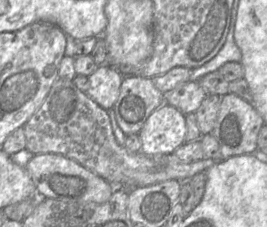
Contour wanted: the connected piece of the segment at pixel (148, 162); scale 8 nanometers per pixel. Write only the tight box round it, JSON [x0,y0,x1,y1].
[22,77,216,188]

